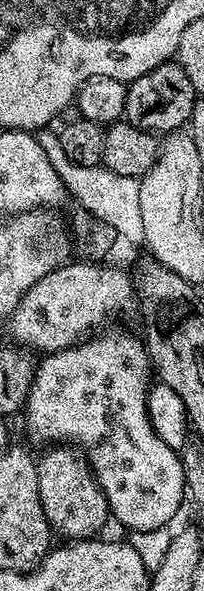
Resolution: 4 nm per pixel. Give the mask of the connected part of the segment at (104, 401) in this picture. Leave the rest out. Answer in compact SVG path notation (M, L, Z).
M106 332L103 336L99 334L91 335L89 338L77 343L73 348L65 348L59 352L52 352L43 355L37 361L34 369L34 381L31 382L30 393L27 394L27 400L24 407L24 415L26 414L26 432L38 444L46 444L42 446L73 446L81 451L86 458L86 463L90 465L90 469L94 472L94 477L102 492L106 495L106 501L110 507L110 515L116 521L119 520L124 527L130 528L131 533L135 532L151 532L157 528L167 527L171 522L170 519L178 512L178 507L182 504L182 495L185 497L188 492L188 468L177 456L175 445L167 444L162 439L155 423L150 419L150 409L146 406L146 398L150 395L152 387L152 356L146 353L146 348L134 336L125 336L122 332Z

